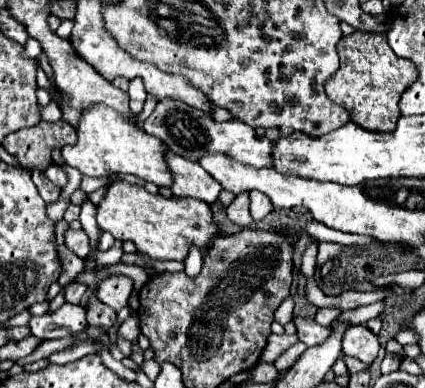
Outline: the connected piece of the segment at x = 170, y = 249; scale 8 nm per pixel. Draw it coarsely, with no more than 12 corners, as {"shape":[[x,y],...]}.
{"shape":[[107,186],[97,224],[153,260],[219,232],[207,202]]}

